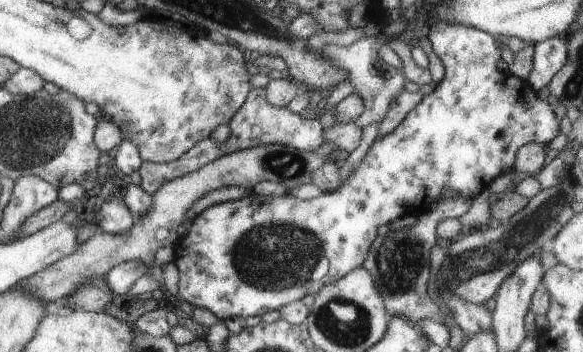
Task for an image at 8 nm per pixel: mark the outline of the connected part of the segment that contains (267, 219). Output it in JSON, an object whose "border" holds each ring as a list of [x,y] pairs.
{"border":[[[444,21],[434,22],[428,26],[428,40],[432,44],[432,51],[444,65],[444,77],[436,84],[434,91],[428,95],[422,96],[422,99],[406,113],[406,116],[390,131],[388,135],[375,139],[368,147],[364,159],[358,163],[358,169],[354,169],[348,179],[340,185],[339,189],[332,192],[318,192],[317,197],[308,200],[296,199],[286,194],[280,197],[260,196],[254,192],[248,192],[248,195],[234,201],[224,201],[206,207],[202,213],[198,213],[192,220],[192,225],[188,229],[185,238],[179,238],[176,242],[176,253],[173,264],[178,270],[178,287],[175,298],[182,299],[190,306],[208,309],[220,320],[228,320],[233,317],[262,316],[264,313],[272,310],[278,310],[288,303],[300,300],[304,295],[315,295],[324,287],[326,283],[334,283],[340,277],[348,274],[348,271],[354,271],[360,267],[366,259],[370,243],[377,236],[376,231],[381,225],[387,225],[392,221],[406,216],[420,216],[426,212],[432,205],[436,205],[442,197],[448,193],[462,193],[462,197],[474,198],[480,191],[497,177],[504,174],[507,170],[513,168],[516,151],[526,143],[536,142],[540,145],[548,144],[559,132],[559,121],[552,112],[550,101],[542,101],[537,97],[537,93],[528,87],[527,81],[521,81],[510,75],[505,69],[498,69],[496,63],[500,58],[500,49],[497,48],[496,41],[488,33],[480,31],[476,27],[460,25],[460,23],[444,23]]]}

